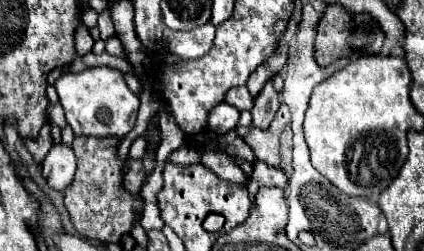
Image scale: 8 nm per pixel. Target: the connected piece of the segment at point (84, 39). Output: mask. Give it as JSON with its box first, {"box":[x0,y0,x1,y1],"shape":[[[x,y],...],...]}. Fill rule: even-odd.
{"box":[75,26,94,56],"shape":[[[81,26],[77,32],[75,32],[75,50],[79,56],[85,56],[92,51],[94,40],[87,30],[87,26]]]}

